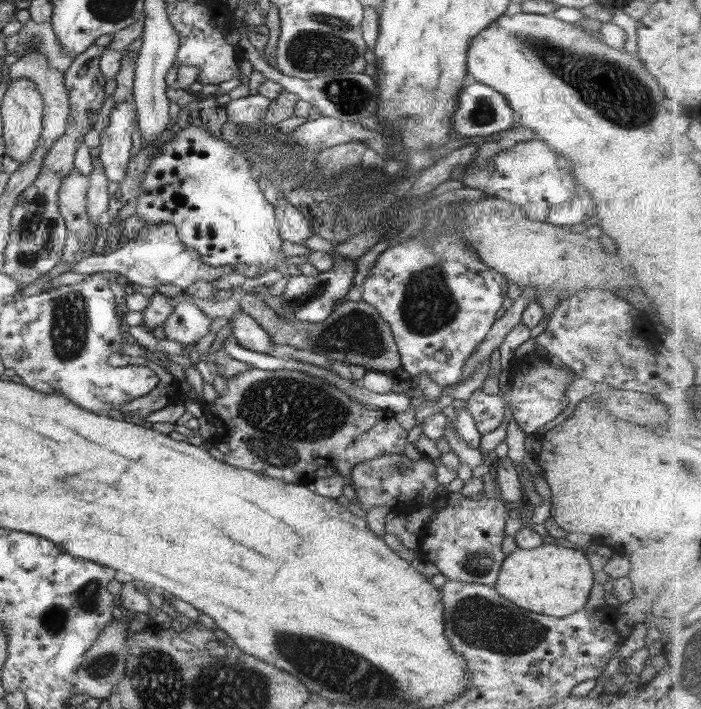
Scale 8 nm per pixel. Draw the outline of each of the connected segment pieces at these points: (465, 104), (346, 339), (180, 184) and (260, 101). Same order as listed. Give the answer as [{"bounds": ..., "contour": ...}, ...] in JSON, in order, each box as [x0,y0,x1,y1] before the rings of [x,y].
[{"bounds":[450,80,519,137],"contour":[[[470,80],[465,86],[462,86],[455,98],[455,103],[456,110],[452,113],[450,119],[451,129],[460,137],[490,136],[491,134],[502,132],[502,130],[508,130],[509,128],[512,128],[515,122],[519,122],[519,116],[510,106],[508,99],[501,92],[494,90],[487,84],[482,84],[480,81]]]},{"bounds":[236,290,401,374],"contour":[[[239,290],[236,295],[238,306],[249,314],[271,336],[276,344],[288,344],[298,350],[310,350],[332,360],[359,364],[366,369],[392,374],[401,366],[401,358],[389,324],[371,304],[364,301],[345,301],[336,305],[330,316],[319,323],[293,321],[281,317],[273,308],[263,302],[259,294]]]},{"bounds":[136,127,285,269],"contour":[[[200,127],[183,128],[168,143],[150,152],[150,167],[140,183],[137,197],[136,216],[148,225],[167,222],[173,224],[180,240],[193,248],[204,261],[213,267],[235,264],[254,264],[266,268],[279,269],[277,266],[285,261],[282,255],[282,239],[279,235],[279,222],[275,208],[267,202],[256,179],[252,177],[248,159],[230,146],[228,141],[212,137]]]},{"bounds":[224,93,272,127],"contour":[[[257,93],[232,99],[224,109],[228,112],[228,120],[231,124],[243,124],[243,127],[247,127],[251,122],[259,123],[264,118],[272,101]]]}]

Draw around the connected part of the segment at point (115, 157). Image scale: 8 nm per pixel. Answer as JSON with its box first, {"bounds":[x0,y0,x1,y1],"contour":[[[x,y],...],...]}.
{"bounds":[96,101,135,183],"contour":[[[128,101],[117,103],[108,118],[109,124],[99,134],[100,151],[96,156],[102,161],[108,180],[118,183],[123,180],[130,162],[129,150],[132,148],[132,134],[134,134],[135,104]]]}

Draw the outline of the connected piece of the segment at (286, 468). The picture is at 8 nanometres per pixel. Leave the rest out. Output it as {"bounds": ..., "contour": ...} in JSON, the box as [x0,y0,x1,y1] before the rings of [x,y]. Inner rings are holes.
{"bounds":[202,368,407,486],"contour":[[[250,368],[244,372],[239,372],[236,376],[231,376],[228,378],[227,387],[222,394],[218,394],[216,400],[212,405],[202,404],[204,411],[204,417],[208,420],[212,426],[216,428],[216,433],[213,436],[212,443],[219,444],[226,442],[228,445],[228,455],[224,455],[223,461],[230,466],[235,468],[242,468],[252,472],[259,472],[269,476],[270,478],[277,478],[287,483],[296,483],[300,481],[306,482],[308,479],[308,474],[313,472],[318,472],[322,467],[332,467],[334,471],[342,475],[346,483],[352,486],[353,482],[351,480],[351,472],[356,465],[368,461],[369,459],[376,459],[382,455],[392,455],[403,453],[405,450],[407,442],[407,432],[396,422],[392,414],[389,414],[386,409],[375,409],[371,407],[364,407],[354,400],[350,400],[342,390],[328,384],[328,381],[324,379],[315,377],[307,372],[302,372],[299,370],[288,370],[288,369],[278,369],[278,370],[260,370],[257,368]]]}

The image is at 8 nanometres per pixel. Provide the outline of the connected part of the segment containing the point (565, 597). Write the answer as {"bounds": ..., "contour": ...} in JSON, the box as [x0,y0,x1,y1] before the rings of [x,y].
{"bounds":[495,544,594,618],"contour":[[[543,544],[538,548],[517,548],[504,557],[495,584],[500,596],[536,614],[560,618],[584,609],[594,586],[590,560],[584,550],[568,544]]]}

